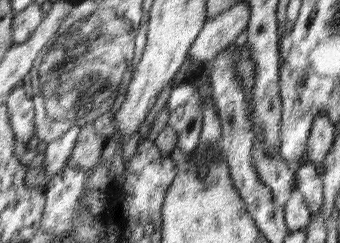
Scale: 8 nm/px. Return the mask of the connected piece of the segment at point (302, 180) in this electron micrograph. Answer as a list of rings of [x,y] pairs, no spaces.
[[[307,163],[297,169],[296,182],[301,189],[306,204],[309,206],[311,216],[321,211],[323,203],[323,180],[321,179],[319,165]]]

